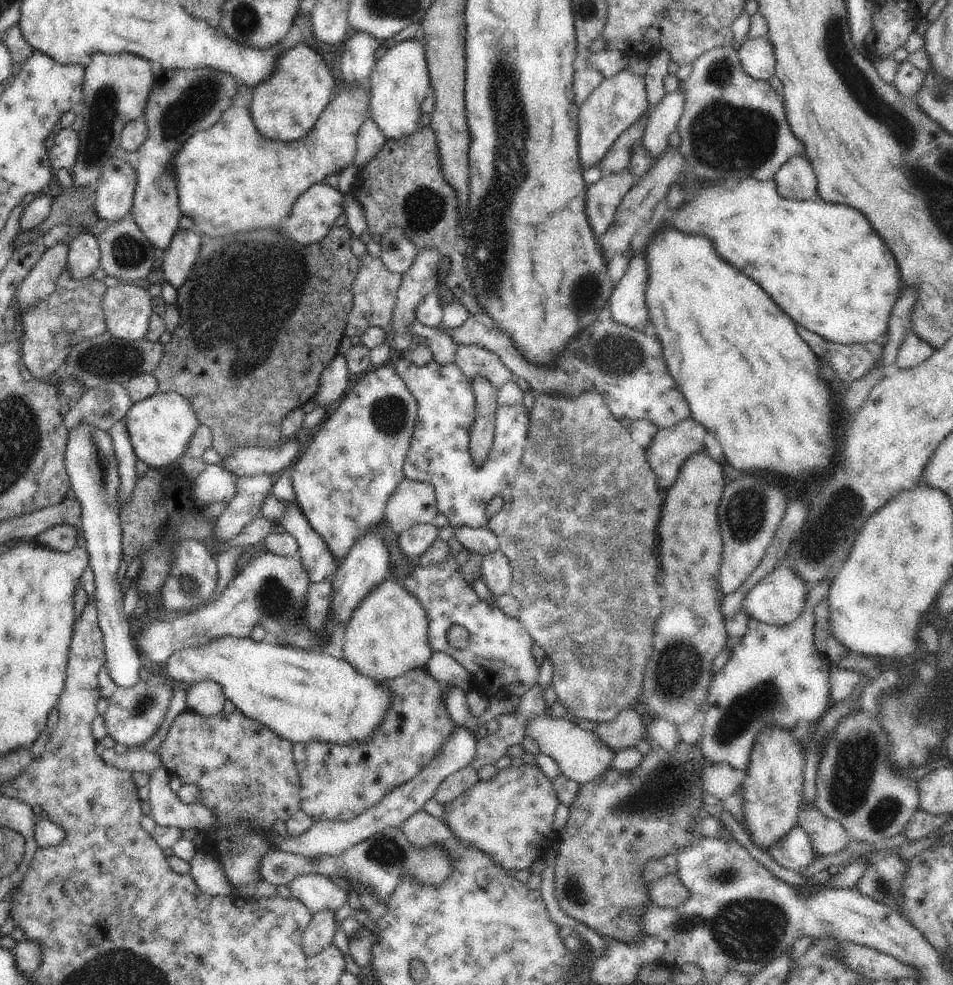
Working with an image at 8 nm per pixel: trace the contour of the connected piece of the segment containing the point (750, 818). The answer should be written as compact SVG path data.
M770 728L758 734L750 753L747 773L743 782L743 811L751 841L768 852L797 824L798 811L803 800L804 752L794 731Z

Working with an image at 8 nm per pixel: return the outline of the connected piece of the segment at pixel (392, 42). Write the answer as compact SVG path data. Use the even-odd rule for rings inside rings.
M414 22L410 26L406 26L404 30L400 30L391 38L386 40L378 40L376 37L369 35L367 32L356 31L350 33L345 40L341 52L340 75L344 83L355 83L359 78L368 76L374 68L376 52L379 48L386 50L392 49L400 42L410 39L418 39L428 58L426 46L424 44L424 30L421 22Z

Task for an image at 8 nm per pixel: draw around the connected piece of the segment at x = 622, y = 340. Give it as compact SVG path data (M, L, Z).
M470 317L453 329L443 324L436 328L446 332L454 344L476 345L496 353L511 372L524 378L537 394L579 395L581 392L596 389L617 419L624 416L628 422L634 419L652 421L660 431L680 424L691 416L684 395L667 372L659 339L639 333L614 320L598 320L578 332L578 336L570 338L570 344L566 344L565 351L547 365L531 363L519 348L515 347L510 336L492 328L485 321Z

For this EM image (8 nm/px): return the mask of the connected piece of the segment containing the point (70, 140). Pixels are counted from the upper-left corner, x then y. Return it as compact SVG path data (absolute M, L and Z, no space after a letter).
M72 128L56 130L54 145L47 150L49 163L54 173L60 168L68 170L78 154L79 134Z

